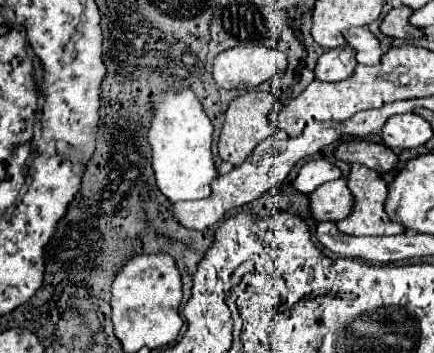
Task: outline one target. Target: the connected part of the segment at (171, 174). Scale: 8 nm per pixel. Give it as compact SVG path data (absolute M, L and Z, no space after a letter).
M166 90L152 98L152 120L146 140L152 148L156 186L170 200L202 200L210 196L210 182L218 176L212 160L212 122L192 90Z

